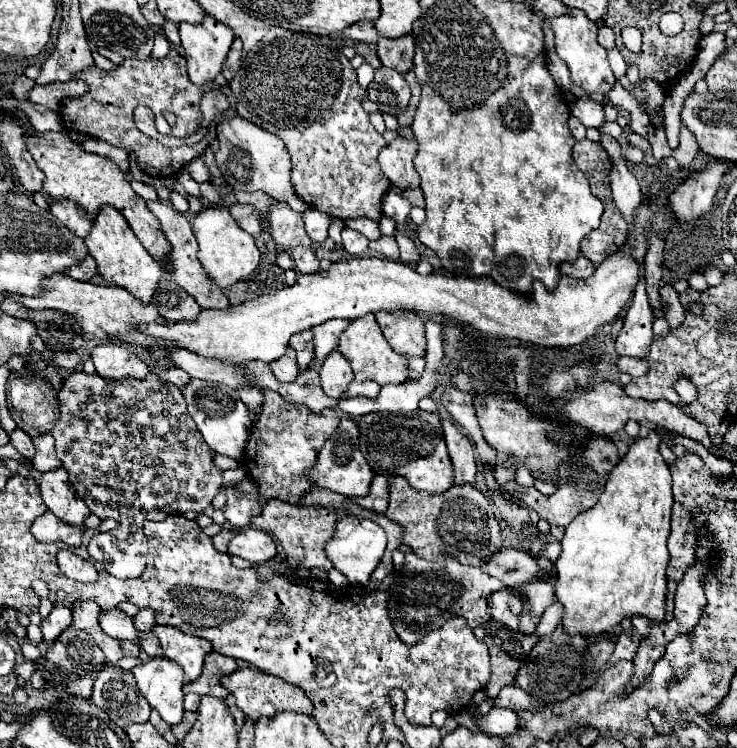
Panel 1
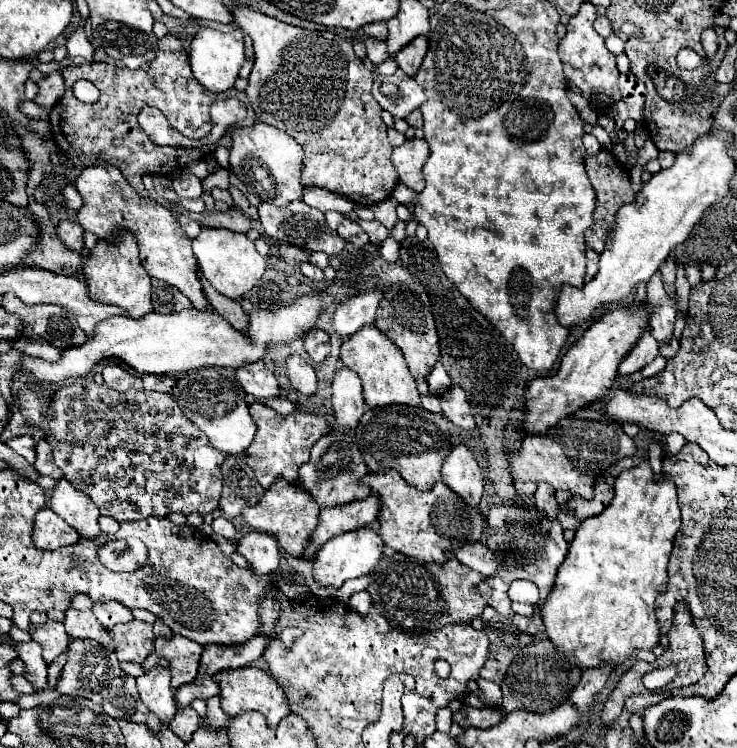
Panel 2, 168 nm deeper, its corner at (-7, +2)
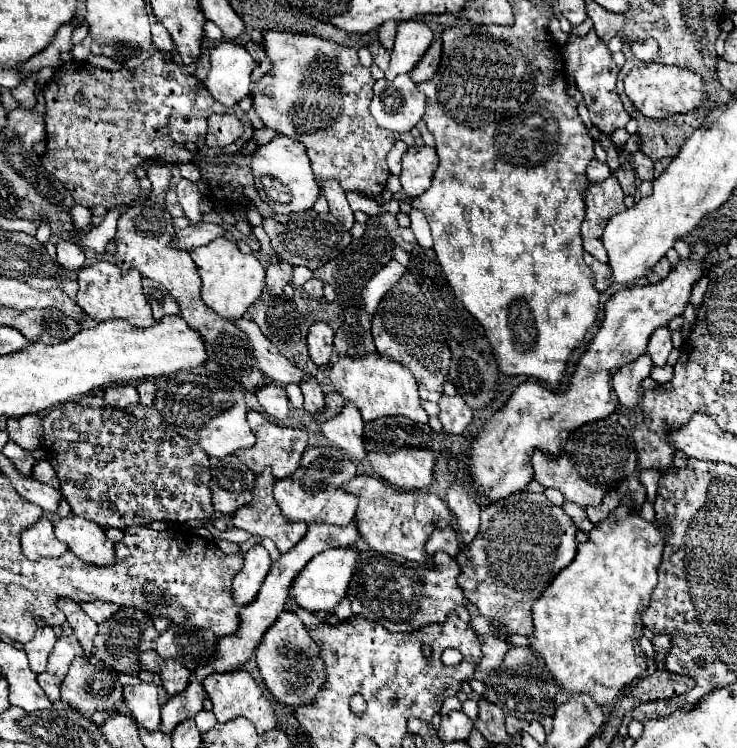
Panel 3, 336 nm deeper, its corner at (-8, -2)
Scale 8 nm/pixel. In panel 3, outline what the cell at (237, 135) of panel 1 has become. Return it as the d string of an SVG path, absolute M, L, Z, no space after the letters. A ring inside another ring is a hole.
M277 134L277 138L263 144L253 154L251 170L255 176L255 190L257 190L259 198L263 202L267 202L273 208L273 212L277 212L277 214L291 214L291 212L307 210L317 200L319 186L313 178L311 166L309 166L307 148L297 140Z

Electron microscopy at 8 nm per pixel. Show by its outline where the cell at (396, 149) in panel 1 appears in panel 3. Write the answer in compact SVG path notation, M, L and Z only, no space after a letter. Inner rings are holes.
M411 146L403 156L403 172L401 172L401 186L409 198L421 196L429 184L431 176L437 168L437 154L435 148L429 146Z

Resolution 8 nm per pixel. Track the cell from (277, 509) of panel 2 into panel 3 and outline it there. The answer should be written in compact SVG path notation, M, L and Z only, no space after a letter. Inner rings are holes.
M263 470L261 476L255 480L255 496L253 502L249 506L243 506L241 510L237 510L231 518L235 528L247 530L249 534L257 534L263 538L271 538L275 542L275 546L279 548L281 554L289 552L307 532L307 524L305 522L287 522L285 516L281 514L275 498L273 498L273 484L275 484L275 476L271 474L271 470Z

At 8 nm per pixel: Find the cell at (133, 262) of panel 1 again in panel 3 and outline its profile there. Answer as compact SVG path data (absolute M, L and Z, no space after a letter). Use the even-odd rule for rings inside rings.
M95 262L93 266L83 266L77 276L79 282L79 294L77 294L77 304L97 322L109 320L109 318L123 318L129 324L137 328L149 328L153 324L151 316L151 306L143 296L141 290L141 274L135 268L129 268L123 272L119 266L109 264L109 262Z

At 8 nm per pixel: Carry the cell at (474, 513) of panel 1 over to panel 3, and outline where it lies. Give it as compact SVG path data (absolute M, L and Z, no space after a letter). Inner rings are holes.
M355 476L345 484L345 490L359 498L357 526L367 544L377 552L399 554L415 562L431 562L431 556L425 552L427 538L435 528L449 528L455 520L455 514L447 508L445 500L427 490L405 492L373 476Z

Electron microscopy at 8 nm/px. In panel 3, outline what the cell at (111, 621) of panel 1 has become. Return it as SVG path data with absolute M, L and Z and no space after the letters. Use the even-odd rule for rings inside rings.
M101 600L85 602L85 604L81 604L81 608L83 608L83 610L85 610L85 614L87 614L87 616L91 616L97 624L101 624L101 622L109 620L115 612L119 612L119 608L117 608L115 604L111 604L111 602L101 602Z

